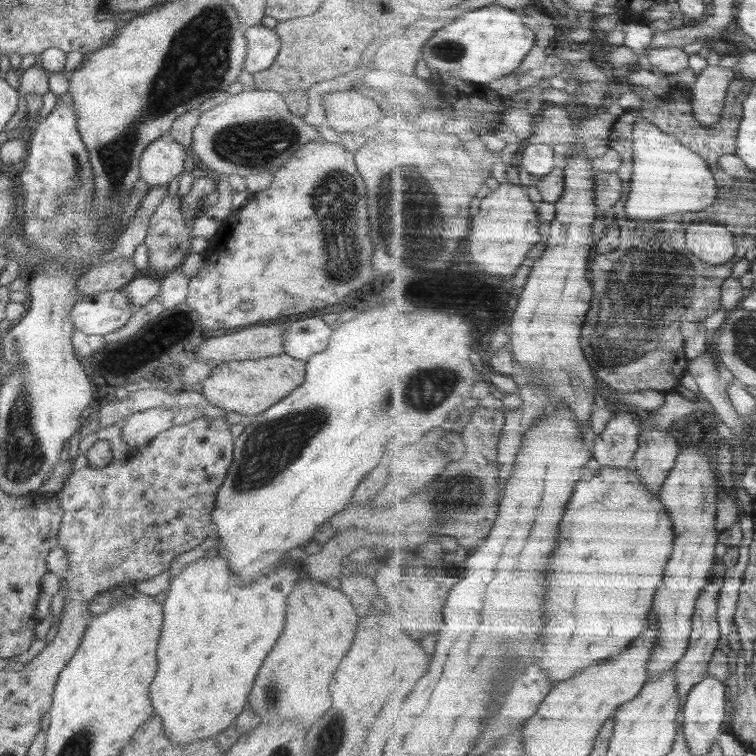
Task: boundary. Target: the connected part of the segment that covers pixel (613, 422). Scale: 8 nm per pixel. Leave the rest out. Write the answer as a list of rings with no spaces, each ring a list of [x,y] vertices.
[[[622,412],[614,415],[608,423],[604,432],[593,438],[594,452],[596,460],[602,462],[602,466],[616,469],[630,469],[640,447],[640,424],[645,418],[645,414],[639,412]]]

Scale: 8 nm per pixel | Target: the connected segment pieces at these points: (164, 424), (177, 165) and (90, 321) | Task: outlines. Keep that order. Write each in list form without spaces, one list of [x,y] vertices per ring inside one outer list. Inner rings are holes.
[[[153,408],[130,414],[121,422],[122,439],[128,444],[130,456],[137,454],[160,432],[173,425],[173,409]]]
[[[165,133],[144,149],[139,160],[139,178],[148,183],[148,188],[167,185],[183,172],[185,158],[186,147]]]
[[[108,290],[76,300],[70,311],[70,322],[84,334],[104,337],[126,326],[132,310],[124,290]]]

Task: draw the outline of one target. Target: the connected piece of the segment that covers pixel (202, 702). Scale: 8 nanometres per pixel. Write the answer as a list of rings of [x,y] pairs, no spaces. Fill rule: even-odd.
[[[216,555],[190,562],[178,576],[171,578],[170,589],[162,605],[165,620],[157,646],[158,672],[150,684],[154,714],[160,718],[162,730],[170,740],[176,744],[192,744],[220,734],[236,720],[248,702],[248,694],[258,674],[256,670],[260,670],[284,630],[286,596],[290,594],[292,584],[303,576],[303,571],[278,568],[274,574],[262,576],[252,586],[240,588],[239,581],[234,582],[234,576],[226,568],[226,558]]]

